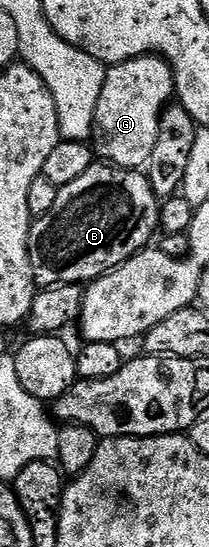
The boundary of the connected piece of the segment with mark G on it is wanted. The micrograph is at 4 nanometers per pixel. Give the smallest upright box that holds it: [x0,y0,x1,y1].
[93,55,175,170]

